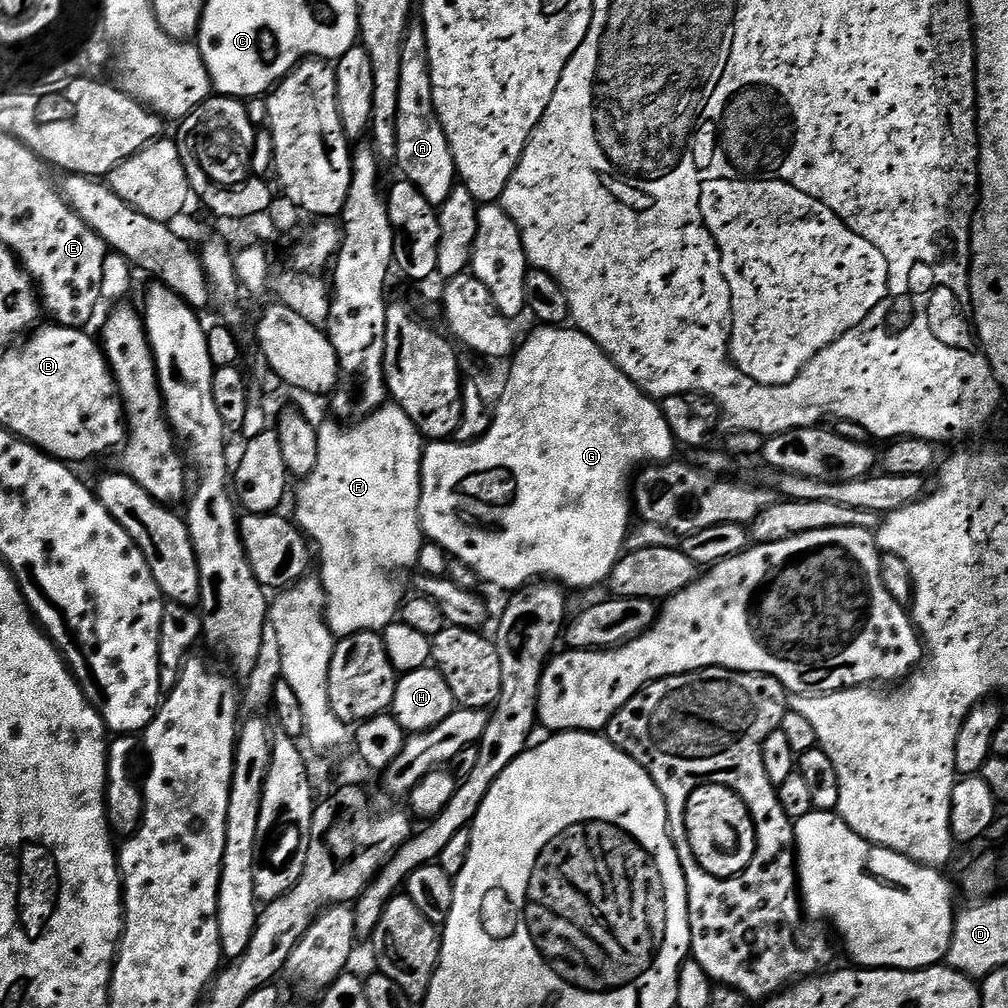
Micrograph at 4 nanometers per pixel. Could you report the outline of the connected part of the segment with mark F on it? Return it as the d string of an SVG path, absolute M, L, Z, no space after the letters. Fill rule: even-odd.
M394 402L385 403L384 407L378 409L374 414L370 414L364 420L357 420L345 426L340 422L331 422L332 424L320 424L318 431L318 462L309 476L303 477L300 489L296 492L296 516L295 523L301 532L313 545L320 547L320 572L318 579L324 586L324 617L328 620L328 629L332 631L333 636L343 638L350 634L359 632L379 632L383 633L389 624L397 619L398 613L402 607L402 595L396 589L396 584L392 581L392 572L399 568L412 568L416 564L416 559L420 556L420 551L426 545L424 527L420 524L420 495L422 494L422 458L426 441L421 436L420 431L414 426L414 422Z

